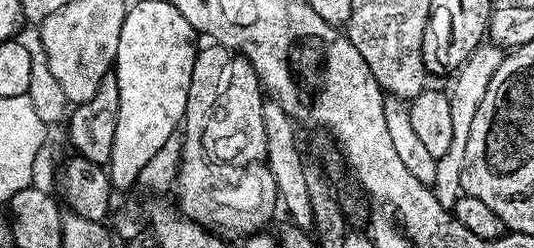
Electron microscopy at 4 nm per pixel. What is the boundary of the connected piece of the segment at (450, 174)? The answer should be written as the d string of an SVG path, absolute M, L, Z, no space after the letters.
M483 42L471 52L470 56L455 73L452 92L449 91L450 118L453 119L453 137L450 142L450 150L446 154L436 157L434 174L430 181L432 192L438 198L440 205L446 210L455 209L458 198L464 192L462 178L464 177L464 163L466 162L466 145L470 138L471 123L485 97L490 80L497 73L498 66L504 60L503 49L491 42Z

